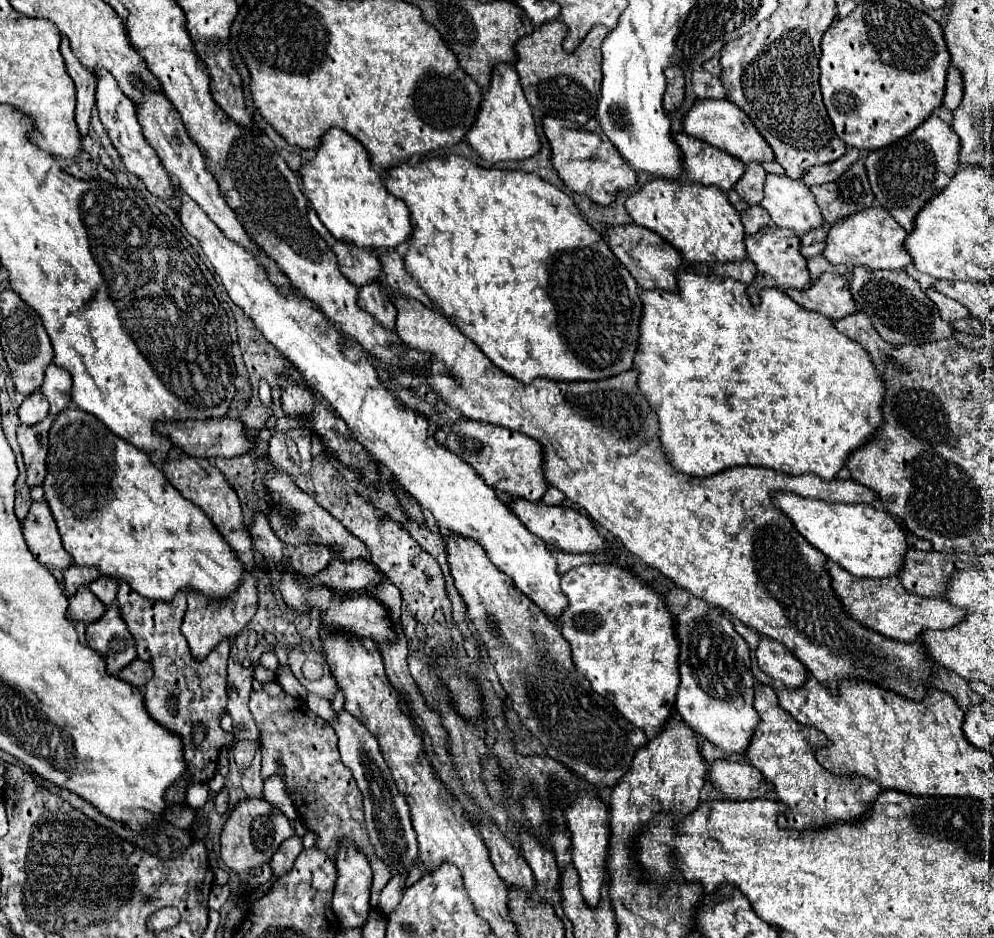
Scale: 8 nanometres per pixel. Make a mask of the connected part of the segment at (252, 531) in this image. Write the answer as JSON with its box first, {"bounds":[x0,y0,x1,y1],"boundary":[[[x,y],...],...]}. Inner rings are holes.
{"bounds":[249,511,283,567],"boundary":[[[257,511],[253,517],[253,525],[249,527],[249,535],[253,541],[253,551],[267,559],[269,567],[277,567],[283,561],[283,543],[271,531],[269,521],[263,511]]]}

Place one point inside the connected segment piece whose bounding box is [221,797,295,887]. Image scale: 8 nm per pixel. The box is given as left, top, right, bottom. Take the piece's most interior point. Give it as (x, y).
(255, 829)

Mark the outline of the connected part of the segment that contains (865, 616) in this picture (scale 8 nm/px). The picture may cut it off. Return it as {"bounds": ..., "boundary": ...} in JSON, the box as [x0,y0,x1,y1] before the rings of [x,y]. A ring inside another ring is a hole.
{"bounds":[825,561,965,643],"boundary":[[[825,561],[825,571],[831,575],[831,587],[839,601],[843,603],[843,611],[847,611],[847,617],[853,617],[859,625],[877,631],[879,635],[885,635],[895,641],[903,643],[915,643],[919,639],[919,633],[925,629],[949,629],[957,625],[965,611],[959,607],[953,607],[945,603],[945,599],[933,599],[933,597],[919,597],[913,593],[907,593],[897,577],[887,579],[855,579],[849,575],[843,567],[839,567],[835,561]]]}

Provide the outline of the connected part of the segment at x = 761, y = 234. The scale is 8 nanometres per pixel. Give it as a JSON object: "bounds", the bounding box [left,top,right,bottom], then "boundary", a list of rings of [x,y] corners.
{"bounds":[745,225,811,293],"boundary":[[[767,225],[767,227],[759,229],[755,235],[749,235],[745,239],[745,243],[747,243],[747,257],[757,267],[757,275],[749,283],[747,291],[759,293],[765,287],[807,289],[811,285],[809,271],[807,271],[807,261],[799,253],[801,243],[799,243],[799,237],[795,235],[795,231],[791,231],[791,229],[779,229],[775,225]]]}

